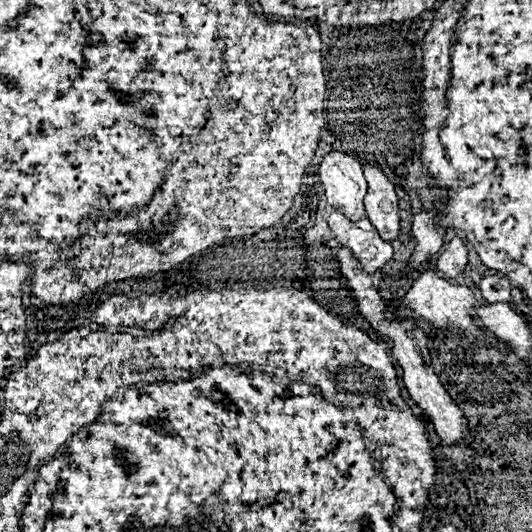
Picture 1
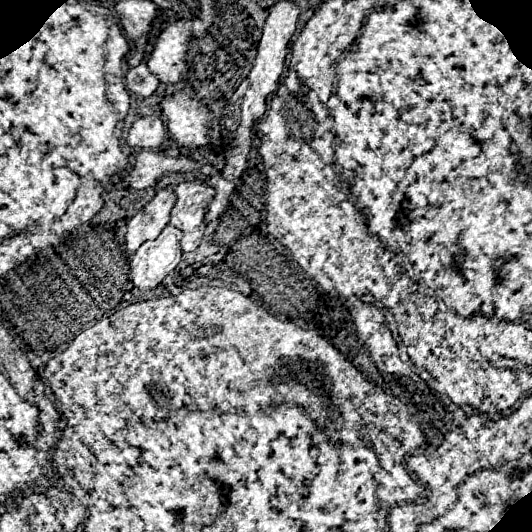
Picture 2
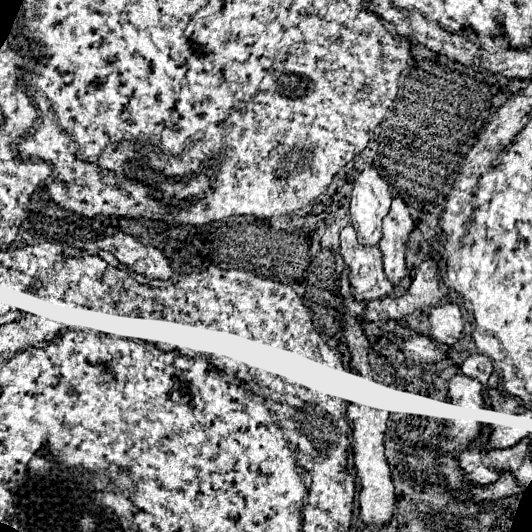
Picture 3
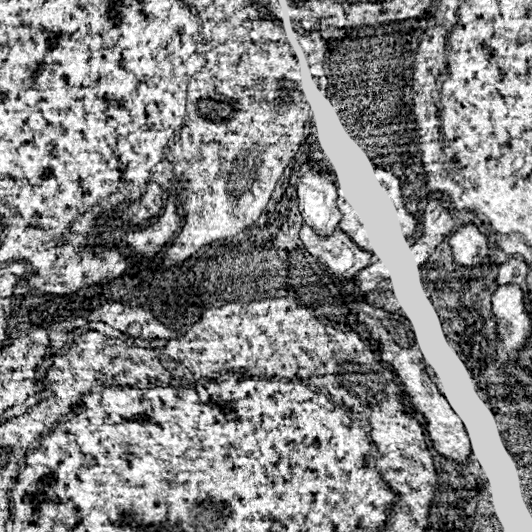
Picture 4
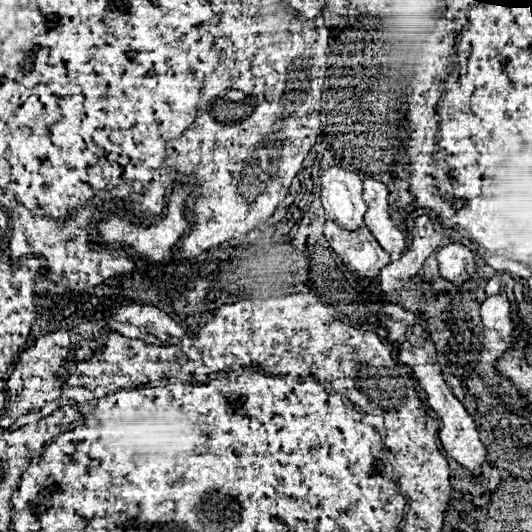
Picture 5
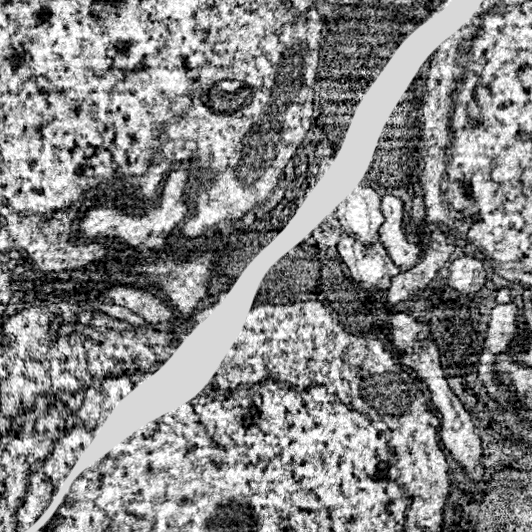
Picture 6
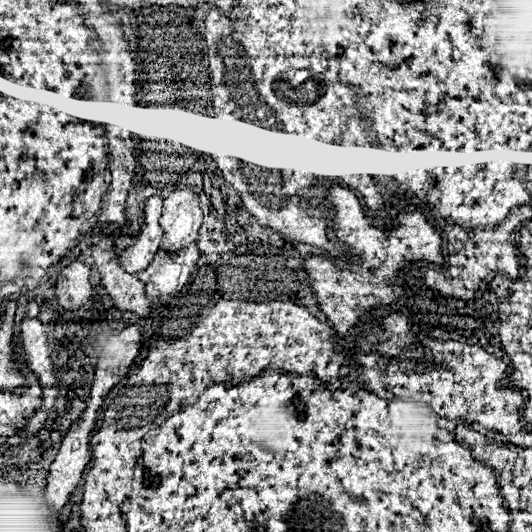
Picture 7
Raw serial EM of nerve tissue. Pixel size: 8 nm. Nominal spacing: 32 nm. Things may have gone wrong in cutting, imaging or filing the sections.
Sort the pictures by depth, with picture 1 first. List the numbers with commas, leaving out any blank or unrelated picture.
1, 2, 3, 4, 5, 6, 7

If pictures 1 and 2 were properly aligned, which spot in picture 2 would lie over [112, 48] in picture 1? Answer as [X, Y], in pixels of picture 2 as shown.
[195, 526]

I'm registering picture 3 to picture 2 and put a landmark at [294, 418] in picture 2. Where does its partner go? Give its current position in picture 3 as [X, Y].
[170, 147]

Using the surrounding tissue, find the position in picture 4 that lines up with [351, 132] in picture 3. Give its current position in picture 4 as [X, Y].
[282, 138]

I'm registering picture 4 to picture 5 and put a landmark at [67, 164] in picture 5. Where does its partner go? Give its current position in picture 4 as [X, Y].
[70, 176]

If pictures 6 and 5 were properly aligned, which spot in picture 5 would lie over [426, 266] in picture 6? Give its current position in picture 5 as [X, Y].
[415, 256]

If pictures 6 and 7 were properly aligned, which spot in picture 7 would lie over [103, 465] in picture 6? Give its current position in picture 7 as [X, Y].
[433, 464]

